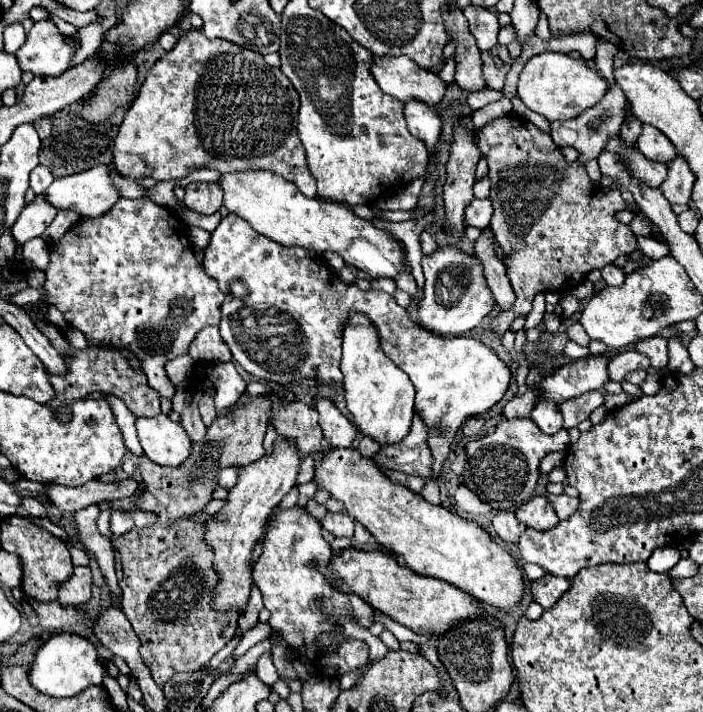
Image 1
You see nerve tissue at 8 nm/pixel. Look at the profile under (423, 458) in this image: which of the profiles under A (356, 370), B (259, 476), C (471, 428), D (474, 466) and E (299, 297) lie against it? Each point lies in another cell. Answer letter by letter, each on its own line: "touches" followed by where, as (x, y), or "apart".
A: touches (404, 437)
B: apart
C: apart
D: apart
E: touches (427, 443)

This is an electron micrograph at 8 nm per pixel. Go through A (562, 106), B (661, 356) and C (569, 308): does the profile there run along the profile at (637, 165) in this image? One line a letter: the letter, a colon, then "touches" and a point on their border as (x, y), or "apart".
A: apart
B: apart
C: apart

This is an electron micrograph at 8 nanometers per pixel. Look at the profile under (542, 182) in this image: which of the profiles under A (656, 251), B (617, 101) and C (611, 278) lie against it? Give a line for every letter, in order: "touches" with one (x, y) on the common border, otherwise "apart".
A: touches (636, 243)
B: touches (553, 141)
C: touches (606, 264)

